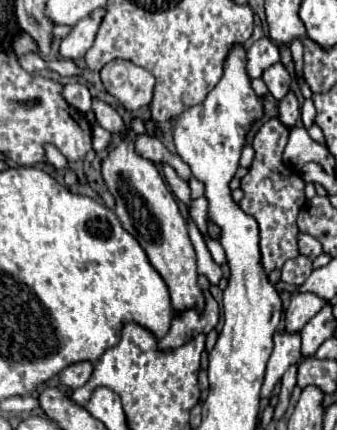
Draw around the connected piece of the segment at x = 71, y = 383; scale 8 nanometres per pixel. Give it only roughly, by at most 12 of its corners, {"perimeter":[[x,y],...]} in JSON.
{"perimeter":[[92,362],[60,372],[60,384],[76,390],[90,378]]}

